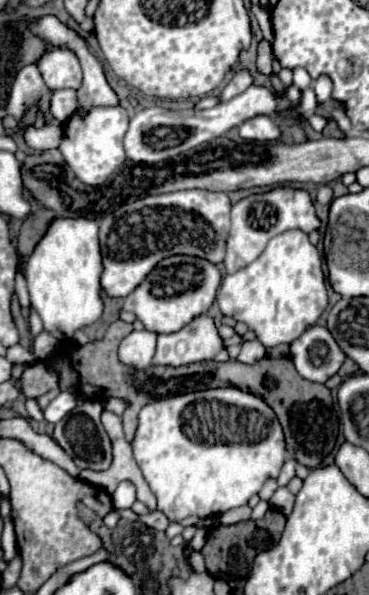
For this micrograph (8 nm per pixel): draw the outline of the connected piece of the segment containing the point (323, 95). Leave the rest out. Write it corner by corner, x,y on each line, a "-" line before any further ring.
321,76
319,80
313,82
313,92
315,92
317,104
327,102
331,96
331,80
327,80
327,76

